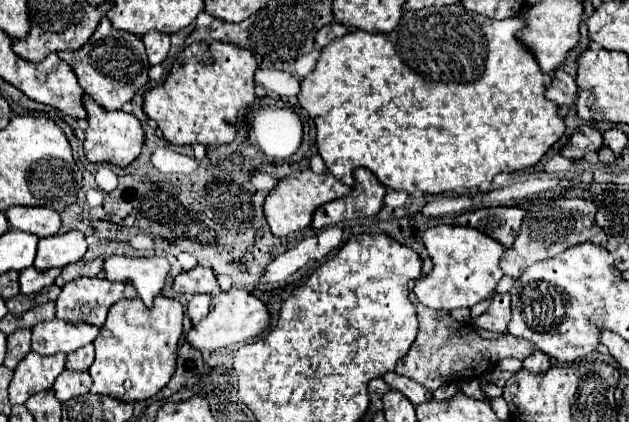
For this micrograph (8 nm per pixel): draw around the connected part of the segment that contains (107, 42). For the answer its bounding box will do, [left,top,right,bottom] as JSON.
[57,17,149,111]

